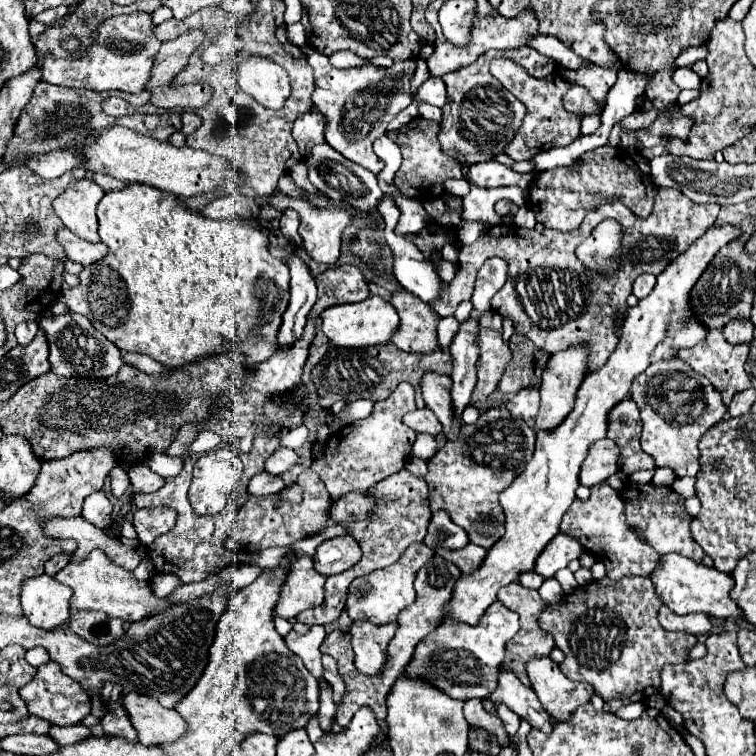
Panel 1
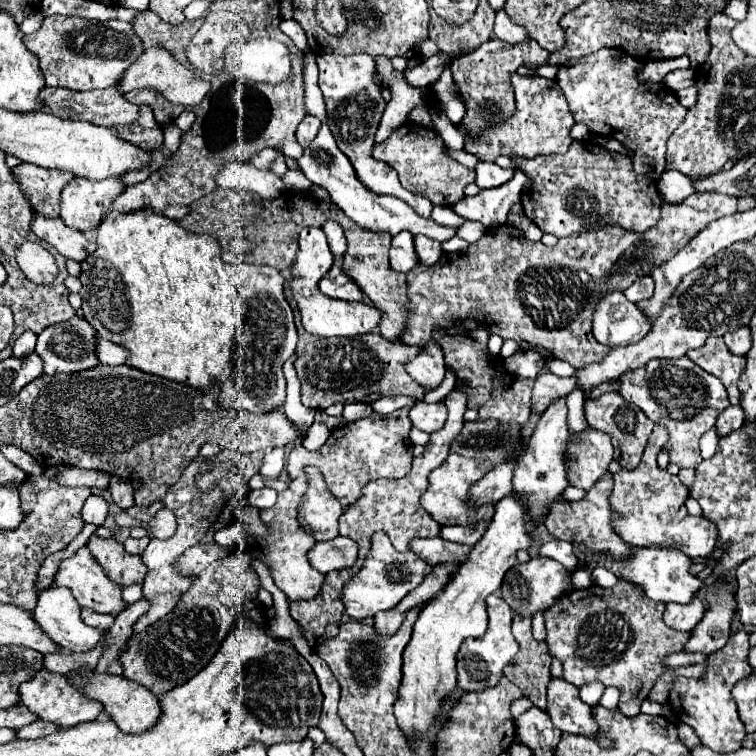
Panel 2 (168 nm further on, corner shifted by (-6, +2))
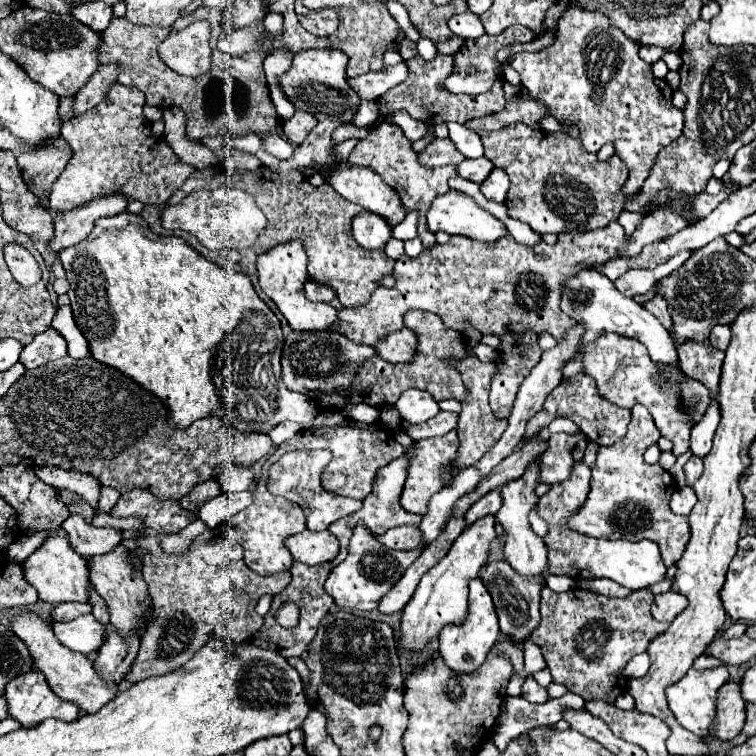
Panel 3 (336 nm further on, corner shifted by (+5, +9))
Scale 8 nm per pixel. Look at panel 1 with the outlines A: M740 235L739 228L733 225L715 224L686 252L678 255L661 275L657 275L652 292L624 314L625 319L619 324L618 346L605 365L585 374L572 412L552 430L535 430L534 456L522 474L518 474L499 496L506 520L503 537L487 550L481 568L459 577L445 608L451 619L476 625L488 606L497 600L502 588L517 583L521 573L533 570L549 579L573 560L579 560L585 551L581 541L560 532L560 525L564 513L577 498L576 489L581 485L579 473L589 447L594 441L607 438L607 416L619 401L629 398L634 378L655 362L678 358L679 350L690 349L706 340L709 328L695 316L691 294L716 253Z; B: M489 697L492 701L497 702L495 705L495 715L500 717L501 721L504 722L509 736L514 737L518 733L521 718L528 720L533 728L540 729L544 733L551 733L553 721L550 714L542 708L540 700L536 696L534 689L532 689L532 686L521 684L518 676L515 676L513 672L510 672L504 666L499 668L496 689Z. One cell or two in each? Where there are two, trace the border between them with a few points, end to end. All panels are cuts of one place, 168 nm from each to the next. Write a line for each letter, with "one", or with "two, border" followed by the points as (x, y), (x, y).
A: two, border (559, 532), (539, 553), (534, 562), (533, 570)
B: two, border (497, 702), (500, 701), (505, 704), (520, 718)

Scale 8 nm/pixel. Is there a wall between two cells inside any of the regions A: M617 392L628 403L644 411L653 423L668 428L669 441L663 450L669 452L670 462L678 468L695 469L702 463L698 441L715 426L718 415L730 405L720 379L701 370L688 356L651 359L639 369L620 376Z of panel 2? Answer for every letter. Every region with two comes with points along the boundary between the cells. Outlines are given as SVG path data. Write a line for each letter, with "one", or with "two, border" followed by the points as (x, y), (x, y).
A: one

